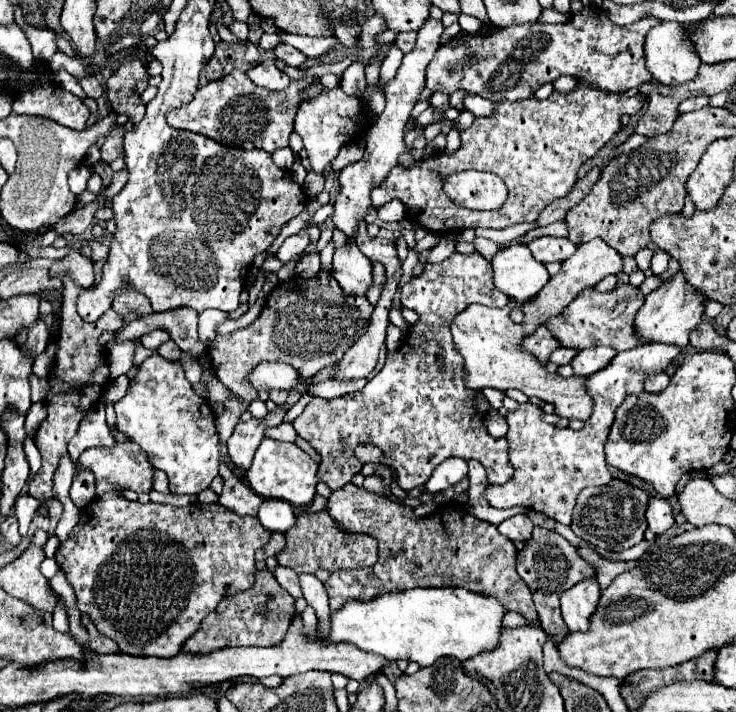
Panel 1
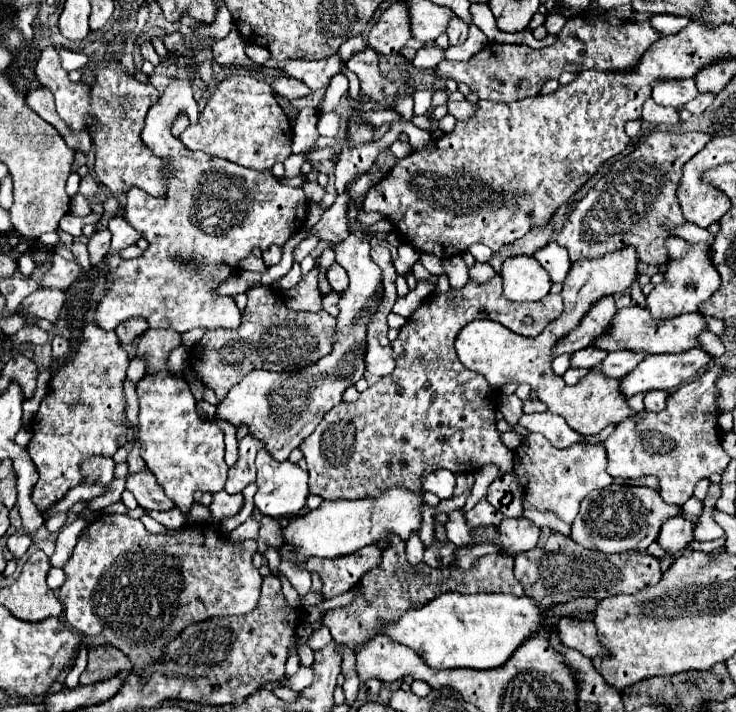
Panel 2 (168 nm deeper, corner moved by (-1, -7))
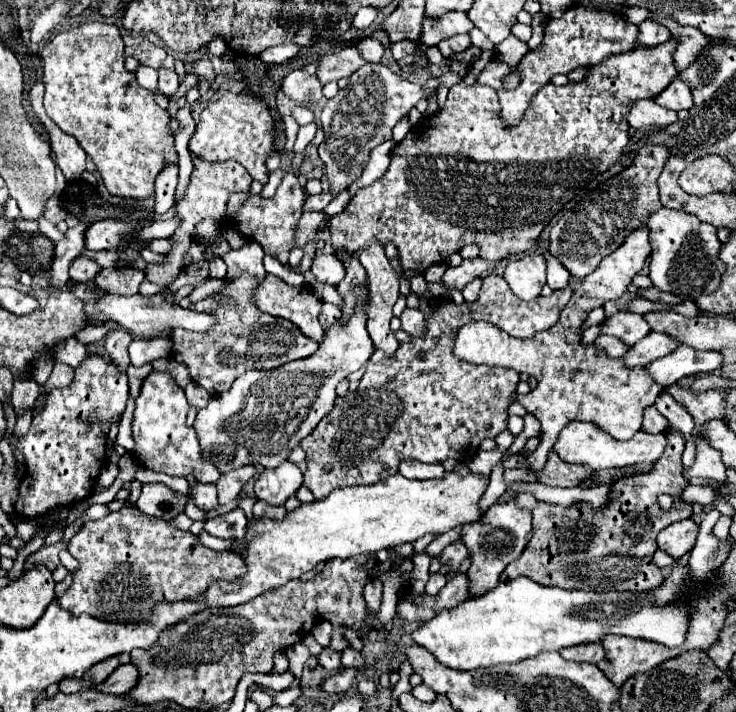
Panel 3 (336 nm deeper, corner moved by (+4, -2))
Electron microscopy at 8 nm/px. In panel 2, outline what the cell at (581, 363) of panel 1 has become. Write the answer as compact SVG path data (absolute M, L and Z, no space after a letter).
M612 351L598 365L598 369L608 377L622 379L622 375L628 375L644 357L646 357L644 351Z

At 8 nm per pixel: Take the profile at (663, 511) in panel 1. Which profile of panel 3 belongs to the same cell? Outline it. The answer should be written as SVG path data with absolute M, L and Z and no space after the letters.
M691 518L673 522L669 528L663 528L659 532L657 546L659 546L659 550L667 552L669 556L681 558L683 554L687 554L693 548L697 530L699 530L699 526Z

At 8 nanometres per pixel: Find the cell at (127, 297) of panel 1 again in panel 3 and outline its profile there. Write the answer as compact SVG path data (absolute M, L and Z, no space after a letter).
M111 330L111 332L105 336L105 348L107 348L111 360L113 360L121 370L125 370L125 366L129 364L127 346L129 346L131 340L133 340L133 336L131 336L127 330Z

